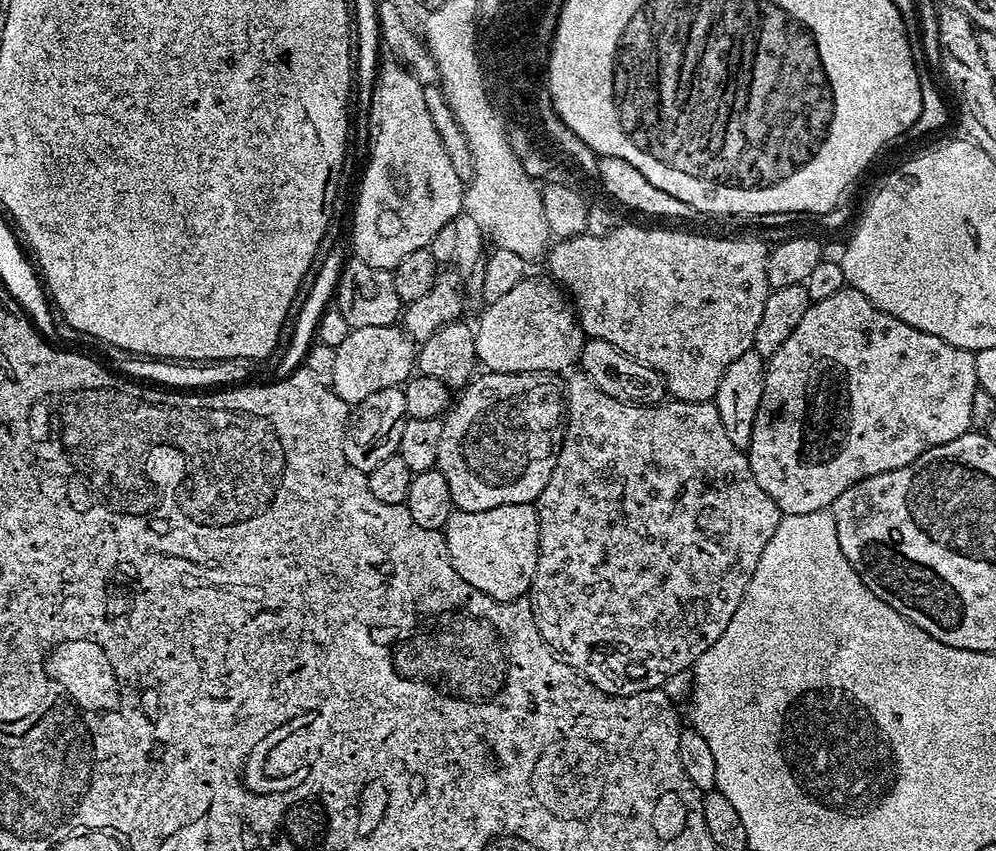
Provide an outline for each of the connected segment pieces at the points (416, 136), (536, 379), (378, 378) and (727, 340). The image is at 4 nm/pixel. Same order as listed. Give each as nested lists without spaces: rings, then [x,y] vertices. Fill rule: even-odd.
[[[391,62],[392,64],[386,65],[386,63],[379,69],[379,72],[376,76],[376,84],[373,86],[373,94],[372,94],[372,101],[369,103],[369,110],[367,112],[366,119],[368,119],[368,130],[366,130],[367,136],[367,147],[366,147],[366,154],[368,154],[368,165],[364,168],[364,177],[360,180],[360,193],[356,196],[356,209],[352,212],[352,248],[354,251],[355,259],[361,260],[362,262],[370,262],[370,266],[378,266],[379,268],[387,268],[389,270],[395,270],[398,266],[398,262],[402,262],[402,258],[406,258],[406,254],[414,254],[414,250],[422,250],[423,248],[429,247],[431,245],[432,239],[438,234],[438,230],[442,230],[447,224],[453,223],[457,218],[456,215],[461,215],[464,212],[464,190],[466,187],[465,181],[462,179],[460,181],[460,172],[456,169],[456,164],[452,161],[452,156],[448,153],[448,148],[444,145],[444,140],[440,137],[440,132],[436,129],[436,120],[432,117],[432,108],[428,105],[428,96],[429,94],[426,91],[425,86],[420,84],[418,78],[415,77],[415,74],[410,72],[408,68],[404,66],[404,64],[400,62]]]
[[[485,371],[483,375],[477,375],[455,397],[452,407],[443,417],[442,443],[438,445],[436,468],[442,478],[446,478],[450,498],[459,511],[477,512],[507,504],[535,504],[542,490],[546,490],[550,474],[554,474],[560,448],[564,445],[565,393],[561,385],[560,388],[556,385],[557,377],[547,372]]]
[[[362,326],[349,330],[345,340],[331,353],[332,356],[332,380],[330,387],[349,404],[355,406],[370,398],[370,394],[378,394],[378,390],[395,388],[403,385],[413,375],[416,368],[417,345],[407,332],[396,326]]]
[[[621,223],[603,234],[581,234],[553,243],[546,253],[551,279],[566,289],[574,305],[576,317],[585,337],[618,346],[627,356],[633,356],[639,364],[644,364],[660,374],[664,380],[667,395],[672,400],[685,400],[691,404],[711,401],[718,386],[726,374],[728,364],[734,358],[753,351],[754,334],[758,331],[758,322],[762,322],[762,310],[766,310],[768,287],[769,245],[760,240],[731,240],[728,236],[695,236],[692,232],[675,232],[672,228],[643,228],[640,224]]]

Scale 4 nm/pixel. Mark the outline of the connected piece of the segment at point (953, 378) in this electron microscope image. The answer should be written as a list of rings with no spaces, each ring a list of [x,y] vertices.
[[[851,286],[838,290],[838,294],[830,294],[830,298],[822,298],[812,303],[806,314],[802,314],[802,322],[794,326],[790,338],[786,338],[786,342],[778,346],[773,356],[767,357],[764,373],[764,393],[756,422],[752,427],[752,441],[748,444],[746,455],[754,478],[758,478],[762,490],[766,490],[770,498],[774,498],[774,502],[785,516],[814,514],[831,509],[833,502],[860,480],[870,478],[874,474],[884,474],[886,470],[898,470],[914,462],[914,458],[918,458],[926,450],[942,446],[942,442],[954,442],[954,438],[966,434],[973,427],[972,407],[977,389],[975,355],[965,348],[950,346],[950,342],[942,338],[934,338],[934,334],[926,334],[922,330],[914,330],[914,326],[906,326],[906,322],[886,314],[886,310],[874,306],[874,302],[866,298],[866,294]]]

